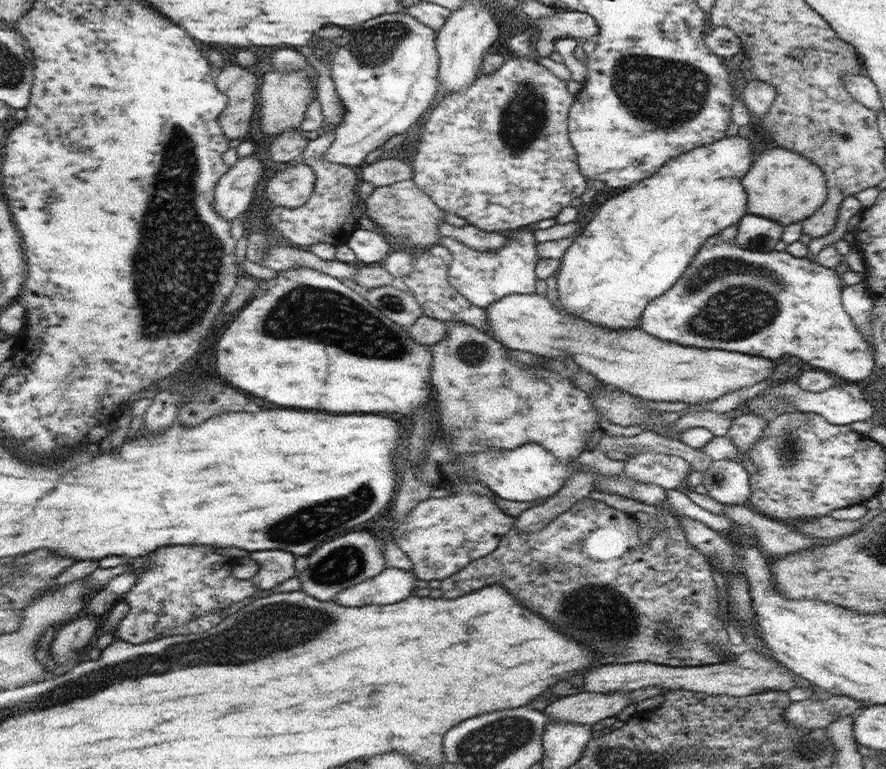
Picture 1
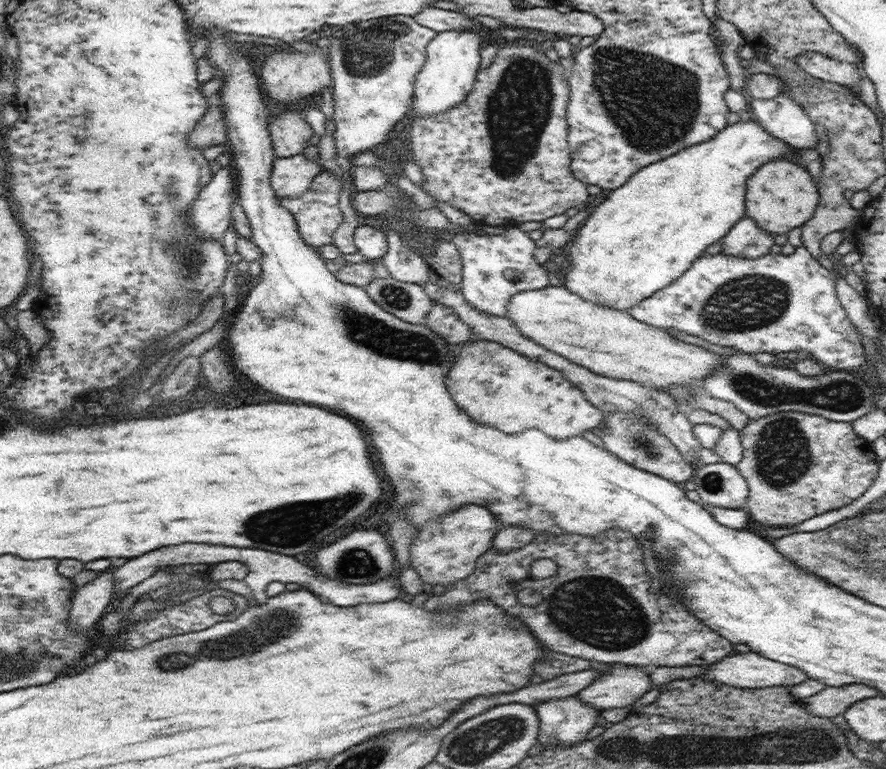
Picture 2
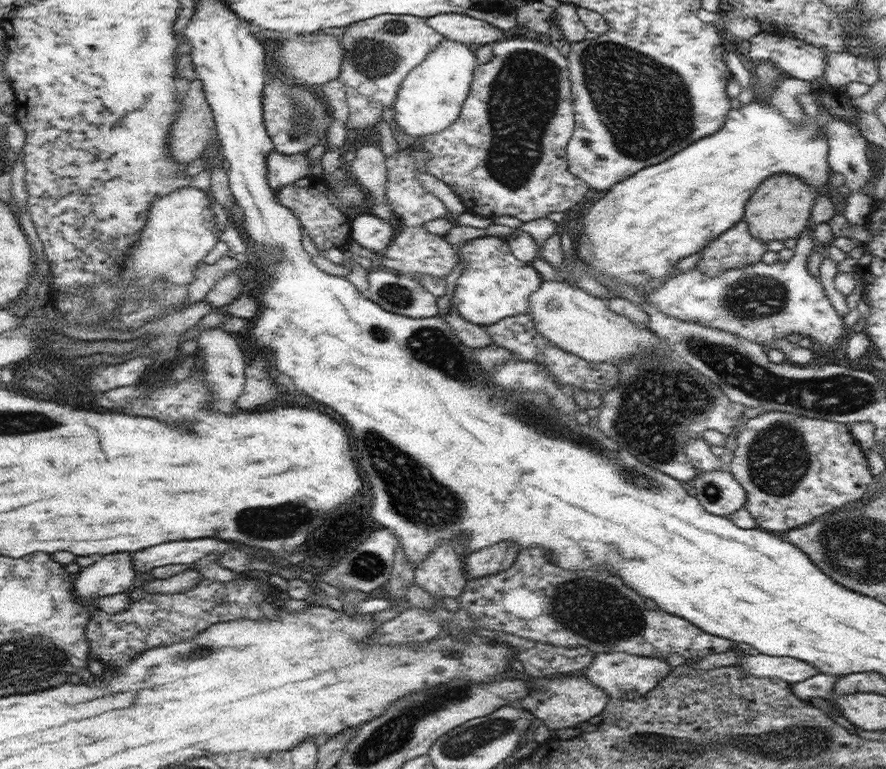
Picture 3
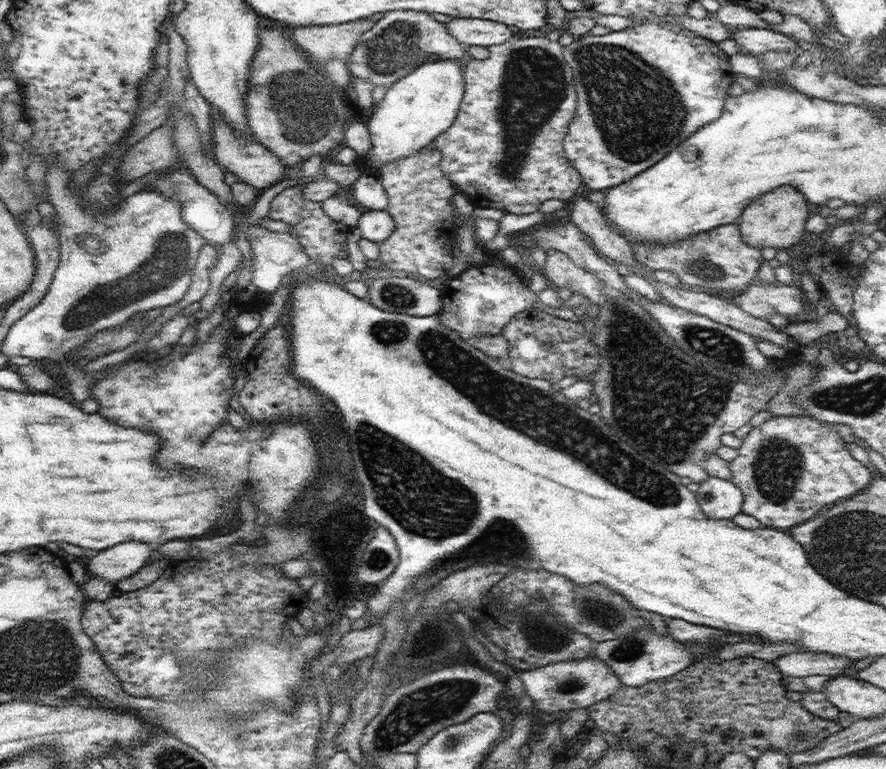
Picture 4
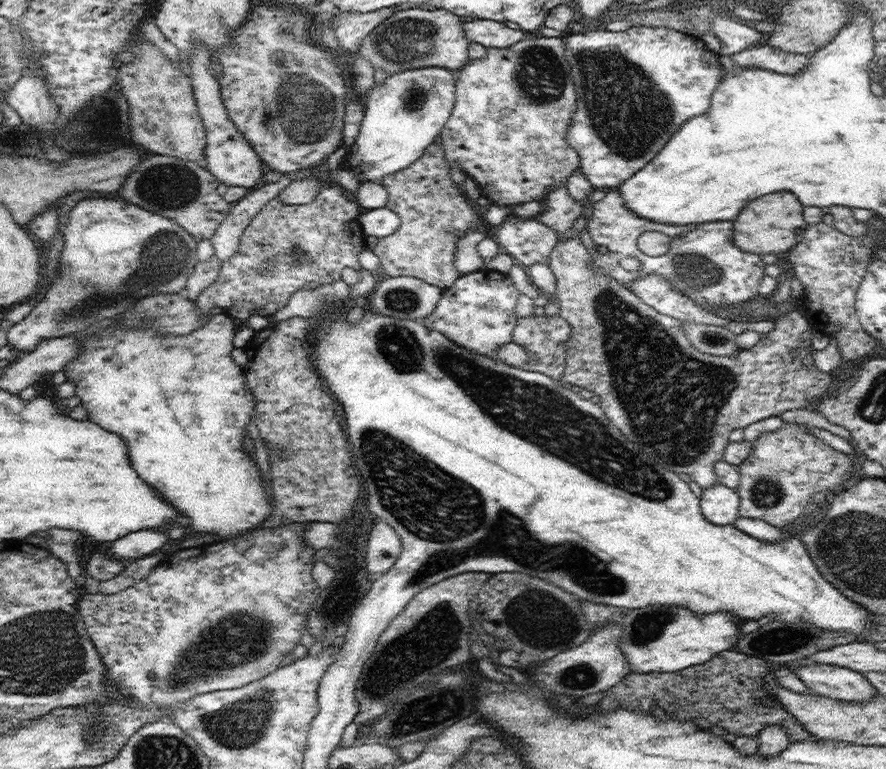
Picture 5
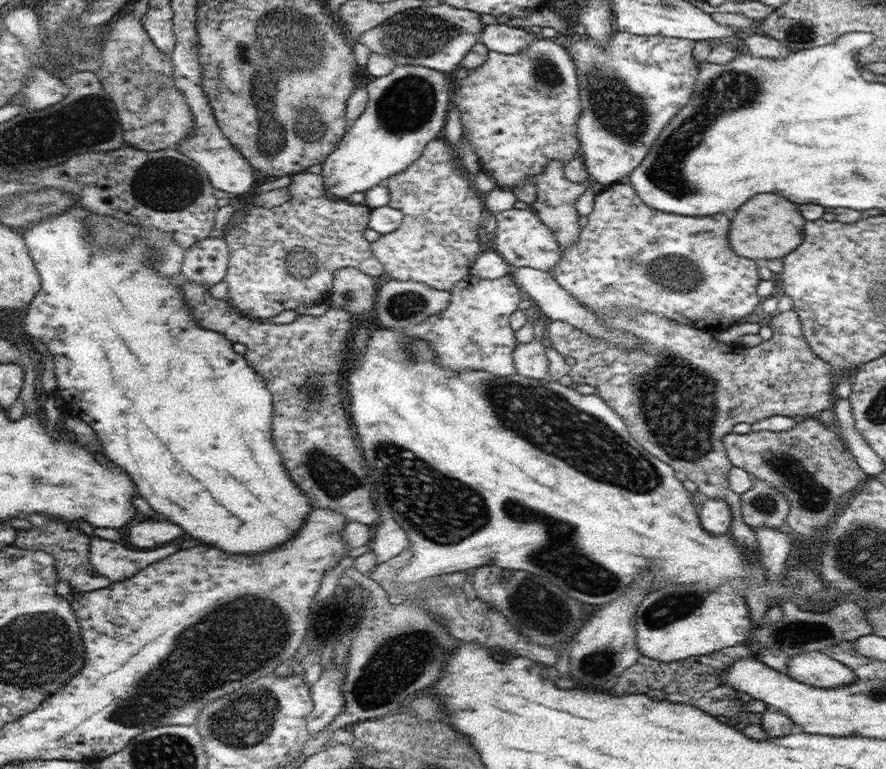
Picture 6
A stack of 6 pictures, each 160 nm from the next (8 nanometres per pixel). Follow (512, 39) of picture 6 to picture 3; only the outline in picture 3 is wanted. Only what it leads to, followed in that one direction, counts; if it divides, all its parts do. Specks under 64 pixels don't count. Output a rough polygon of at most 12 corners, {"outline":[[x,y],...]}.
{"outline":[[436,14],[426,24],[460,44],[496,43],[502,30],[466,14]]}

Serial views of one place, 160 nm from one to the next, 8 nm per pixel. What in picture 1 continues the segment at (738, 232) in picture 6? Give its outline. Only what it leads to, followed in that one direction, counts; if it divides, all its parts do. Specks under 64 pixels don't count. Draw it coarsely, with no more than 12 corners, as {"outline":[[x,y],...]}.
{"outline":[[786,148],[742,178],[747,212],[783,227],[812,216],[827,178]]}

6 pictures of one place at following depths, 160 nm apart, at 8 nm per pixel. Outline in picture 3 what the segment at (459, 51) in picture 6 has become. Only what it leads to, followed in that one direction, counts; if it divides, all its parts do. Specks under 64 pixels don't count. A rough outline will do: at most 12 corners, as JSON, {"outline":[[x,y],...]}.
{"outline":[[388,14],[341,32],[339,80],[359,132],[445,40]]}

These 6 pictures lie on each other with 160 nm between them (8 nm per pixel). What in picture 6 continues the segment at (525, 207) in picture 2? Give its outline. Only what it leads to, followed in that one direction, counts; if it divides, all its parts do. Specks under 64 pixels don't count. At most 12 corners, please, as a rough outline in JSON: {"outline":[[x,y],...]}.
{"outline":[[554,39],[458,82],[480,170],[512,190],[580,151],[576,67]]}

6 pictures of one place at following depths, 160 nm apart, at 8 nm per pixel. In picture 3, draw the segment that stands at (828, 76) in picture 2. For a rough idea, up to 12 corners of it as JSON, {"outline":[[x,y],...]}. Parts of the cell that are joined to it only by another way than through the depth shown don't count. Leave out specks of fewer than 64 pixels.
{"outline":[[762,30],[751,59],[811,83],[826,71],[822,49]]}

